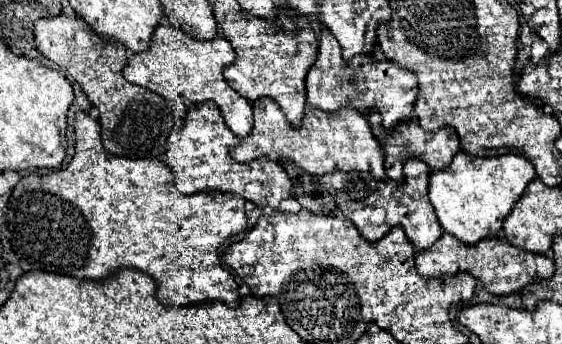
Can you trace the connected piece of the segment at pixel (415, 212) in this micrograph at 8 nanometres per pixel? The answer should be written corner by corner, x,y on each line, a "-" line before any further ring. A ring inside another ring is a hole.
408,162
408,166
404,166
404,186
396,186
394,182
376,182
370,174
326,174
320,178
322,188
334,196
342,216
354,222
364,240
376,242
394,226
402,226
418,252
430,248
444,234
436,222
432,204
428,202
428,180
430,170
424,162

